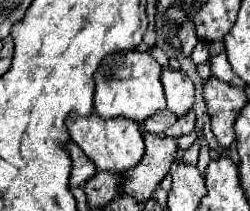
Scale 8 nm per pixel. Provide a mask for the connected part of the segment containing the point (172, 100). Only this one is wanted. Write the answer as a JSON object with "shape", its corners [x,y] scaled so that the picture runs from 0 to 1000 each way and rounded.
{"shape":[[[652,327],[644,346],[644,393],[660,412],[660,460],[668,460],[668,517],[700,536],[708,555],[740,545],[772,507],[780,469],[780,412],[772,384],[732,346],[732,336],[692,336],[692,327]]]}

